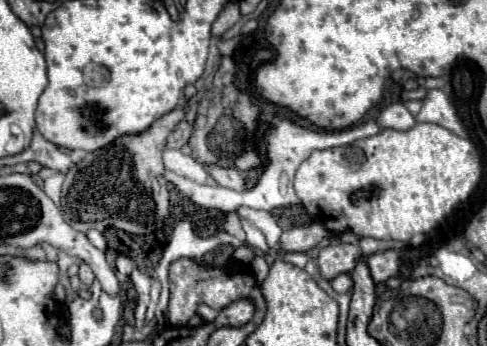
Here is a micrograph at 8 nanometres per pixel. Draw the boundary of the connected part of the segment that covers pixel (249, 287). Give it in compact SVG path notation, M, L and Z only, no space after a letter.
M181 259L171 265L169 279L171 279L171 301L167 309L169 311L167 319L173 327L185 327L193 317L193 313L197 311L199 303L205 303L221 311L239 299L253 301L255 305L255 315L251 319L253 327L257 327L263 321L265 301L263 301L263 295L259 293L259 285L255 283L253 273L249 275L249 269L203 269L203 267L197 267L197 263L191 259Z

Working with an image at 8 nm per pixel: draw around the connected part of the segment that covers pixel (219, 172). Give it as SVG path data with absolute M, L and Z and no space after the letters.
M209 165L207 167L211 177L221 185L221 187L229 187L235 191L243 191L245 183L243 183L243 175L239 169L235 167L219 167L219 165Z

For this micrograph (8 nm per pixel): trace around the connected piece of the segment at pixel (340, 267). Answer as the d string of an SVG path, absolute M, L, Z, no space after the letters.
M331 243L327 247L323 247L317 255L317 265L319 271L325 279L333 279L335 275L341 273L351 273L355 267L355 261L359 257L359 245L351 245L351 243Z

